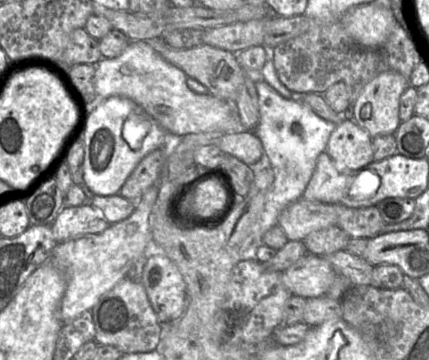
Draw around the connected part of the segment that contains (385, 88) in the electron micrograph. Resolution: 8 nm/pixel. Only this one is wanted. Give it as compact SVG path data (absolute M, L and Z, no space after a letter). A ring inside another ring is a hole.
M386 71L371 80L350 108L350 117L371 138L395 134L399 124L400 97L410 86L409 79Z

